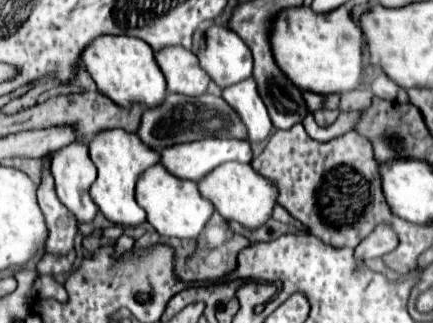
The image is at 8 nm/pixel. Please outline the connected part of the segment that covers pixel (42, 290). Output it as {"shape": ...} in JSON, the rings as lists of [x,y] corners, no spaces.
{"shape":[[[39,276],[33,284],[33,292],[39,298],[55,298],[59,302],[67,302],[67,292],[63,284],[59,284],[53,276]]]}

